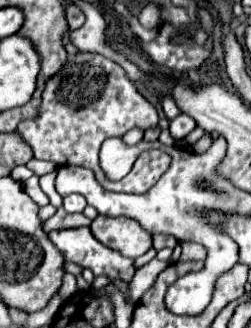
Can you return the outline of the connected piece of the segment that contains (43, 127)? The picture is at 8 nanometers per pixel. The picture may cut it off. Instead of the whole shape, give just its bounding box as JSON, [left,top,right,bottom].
[16,51,170,193]

